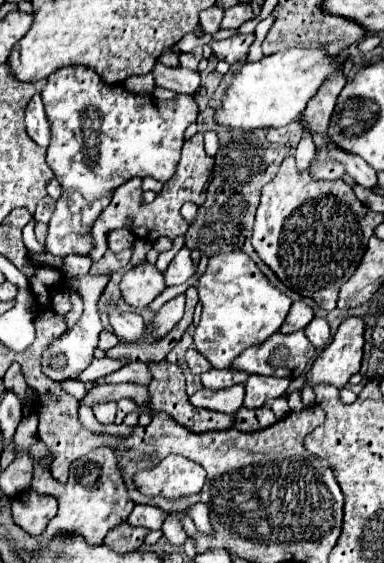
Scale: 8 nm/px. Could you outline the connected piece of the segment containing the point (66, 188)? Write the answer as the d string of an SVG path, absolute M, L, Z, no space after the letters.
M88 66L58 68L48 76L48 84L42 92L44 110L50 122L48 166L62 184L62 196L56 202L56 210L50 218L50 230L46 236L46 250L54 256L80 254L90 256L94 242L90 230L102 210L110 204L114 190L134 176L152 176L158 182L170 180L176 172L180 150L184 144L184 130L196 122L198 104L194 96L176 96L176 100L158 100L150 94L132 94L120 84L104 84L104 80Z

